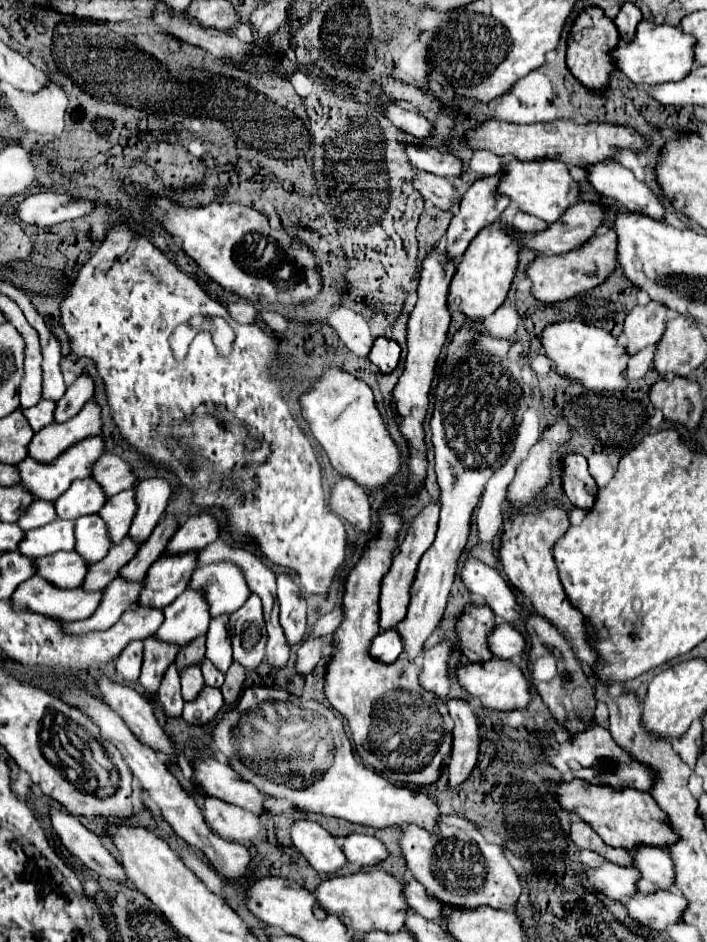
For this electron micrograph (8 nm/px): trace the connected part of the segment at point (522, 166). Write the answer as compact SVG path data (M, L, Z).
M547 159L543 163L505 161L503 173L499 175L497 193L507 195L513 203L519 205L521 211L515 215L515 219L511 223L517 231L547 229L547 223L553 223L555 219L559 219L559 215L567 207L571 207L579 201L579 185L577 185L577 181L571 179L571 175L567 171L567 165L559 163L559 161L551 161L551 159Z

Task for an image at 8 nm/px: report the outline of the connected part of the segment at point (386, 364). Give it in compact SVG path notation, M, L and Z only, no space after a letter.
M377 337L373 341L373 347L371 347L367 359L371 363L375 363L381 373L391 373L399 363L399 355L401 355L401 349L395 341L385 339L385 337Z

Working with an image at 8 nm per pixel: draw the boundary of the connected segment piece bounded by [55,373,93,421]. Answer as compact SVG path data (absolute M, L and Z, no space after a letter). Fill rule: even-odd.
M83 373L75 379L71 387L67 387L67 393L57 401L55 419L57 421L71 419L81 411L85 401L89 401L91 397L93 397L93 379L87 373Z

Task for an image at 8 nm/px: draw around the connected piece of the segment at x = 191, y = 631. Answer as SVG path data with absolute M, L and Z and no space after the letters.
M187 589L179 599L163 609L163 625L157 629L157 637L167 643L187 645L191 639L203 635L209 629L209 603L201 591Z

